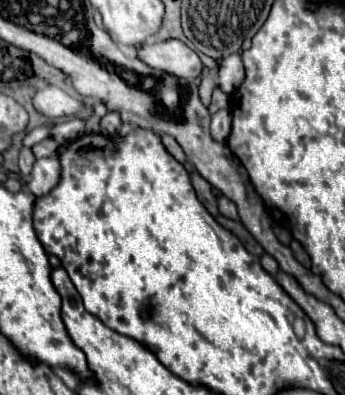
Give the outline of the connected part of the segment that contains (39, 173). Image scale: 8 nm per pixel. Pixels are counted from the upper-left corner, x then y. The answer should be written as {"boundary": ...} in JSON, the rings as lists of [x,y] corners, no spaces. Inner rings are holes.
{"boundary":[[[39,158],[33,166],[33,172],[29,176],[27,188],[33,192],[37,198],[49,194],[61,178],[61,164],[57,158]]]}

